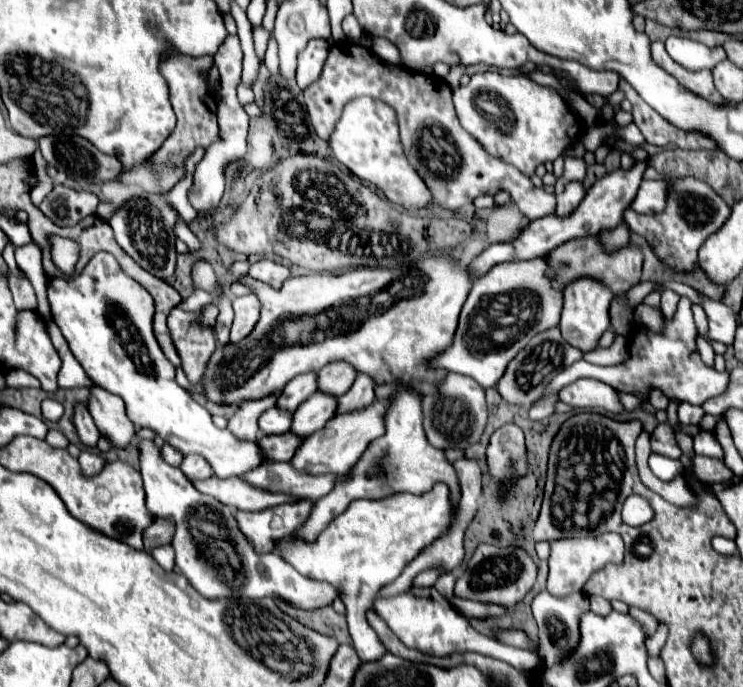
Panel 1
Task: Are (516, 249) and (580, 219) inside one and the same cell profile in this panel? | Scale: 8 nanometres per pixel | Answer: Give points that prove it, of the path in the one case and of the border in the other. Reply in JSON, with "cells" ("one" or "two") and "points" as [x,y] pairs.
{"cells":"one","points":[[545,247]]}

